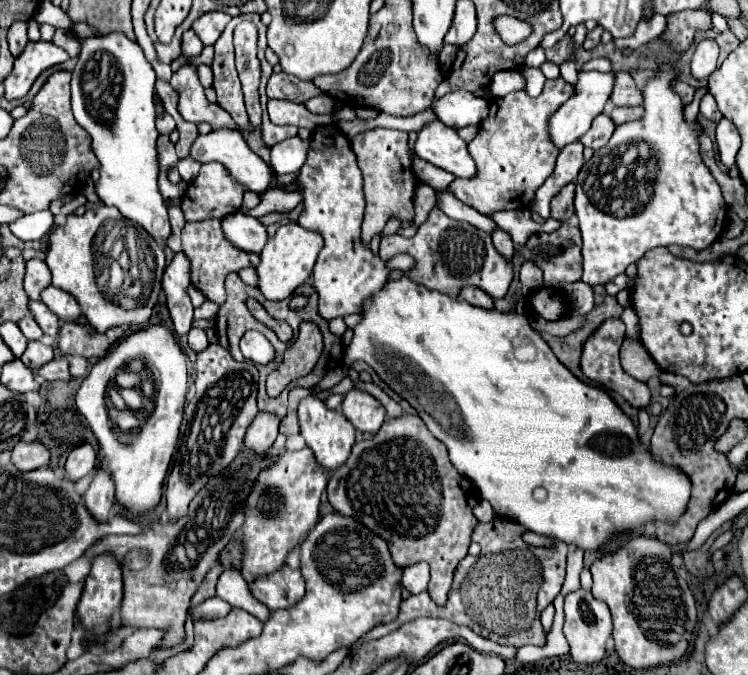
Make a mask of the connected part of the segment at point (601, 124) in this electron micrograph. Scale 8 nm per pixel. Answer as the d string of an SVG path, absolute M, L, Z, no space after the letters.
M600 114L594 122L592 122L592 128L580 138L580 142L588 148L602 148L604 144L608 144L608 140L612 138L612 132L616 130L616 124L614 120L608 116L608 114Z

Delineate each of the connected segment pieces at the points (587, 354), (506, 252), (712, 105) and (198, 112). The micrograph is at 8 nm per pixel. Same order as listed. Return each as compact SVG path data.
M608 318L608 320L604 320L588 336L588 340L584 342L582 358L580 358L580 368L582 368L586 378L590 378L590 380L602 384L604 388L614 390L616 394L624 396L634 408L644 408L644 406L650 404L650 390L648 390L648 386L644 382L632 378L630 374L624 372L624 368L620 364L620 356L618 356L622 342L624 342L624 322L622 322L622 318Z
M498 228L498 232L492 236L492 240L494 240L496 250L510 262L512 256L514 256L514 244L512 244L512 238L510 238L506 232L502 232L502 230Z
M706 94L700 102L700 114L706 118L706 120L712 120L712 122L718 122L722 118L722 114L718 112L716 108L716 102L712 98L712 94Z
M184 66L174 72L170 80L172 88L178 92L178 112L186 122L210 122L212 128L218 128L218 108L208 108L204 88L196 76L194 66Z

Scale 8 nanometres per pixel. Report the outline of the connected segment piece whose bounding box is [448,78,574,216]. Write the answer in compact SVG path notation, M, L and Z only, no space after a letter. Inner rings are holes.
M564 78L546 80L544 90L538 98L526 94L526 90L512 92L504 98L494 98L490 102L490 116L480 124L476 138L468 144L468 152L474 158L478 172L472 180L456 178L448 190L464 204L476 208L478 212L492 216L500 210L526 210L534 200L536 190L552 174L556 166L558 150L548 138L548 118L564 104L574 92L574 86L564 82Z

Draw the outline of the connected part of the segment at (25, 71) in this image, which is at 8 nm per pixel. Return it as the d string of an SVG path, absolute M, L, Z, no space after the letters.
M44 40L28 42L24 52L16 58L14 70L4 80L6 98L14 100L14 98L26 96L42 70L66 60L68 60L68 54L62 48L58 48L54 42L44 42Z

